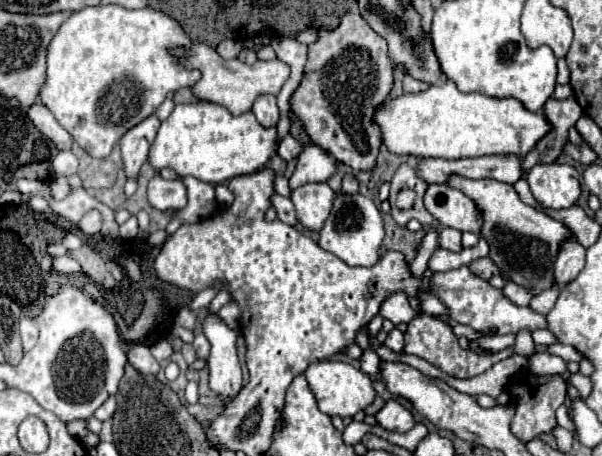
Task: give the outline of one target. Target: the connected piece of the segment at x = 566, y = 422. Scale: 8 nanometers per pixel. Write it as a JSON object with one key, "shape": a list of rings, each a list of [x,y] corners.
{"shape":[[[560,406],[560,408],[556,410],[556,418],[558,418],[558,424],[560,424],[560,426],[564,426],[566,430],[570,430],[570,432],[572,432],[572,436],[574,436],[574,438],[578,438],[576,426],[574,426],[574,422],[572,422],[572,420],[570,420],[570,416],[568,416],[568,408],[566,408],[566,406]]]}

